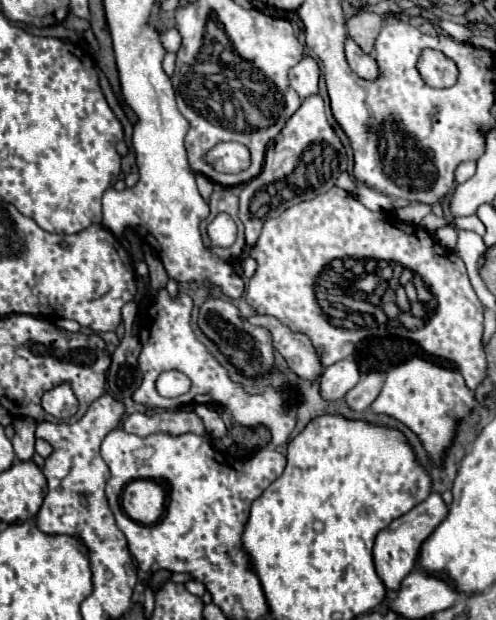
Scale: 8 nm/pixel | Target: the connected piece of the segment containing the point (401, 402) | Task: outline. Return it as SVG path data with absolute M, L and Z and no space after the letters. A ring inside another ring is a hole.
M414 357L406 363L392 367L386 373L386 381L380 395L372 403L372 409L376 413L390 415L408 425L420 437L424 449L432 455L436 463L440 463L444 449L454 437L456 421L464 417L472 407L474 393L466 387L462 375L452 367L442 367L422 357Z

